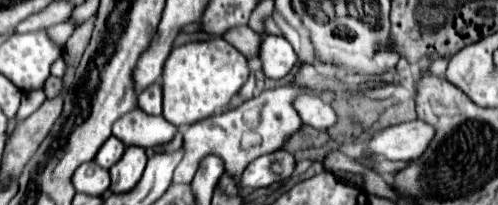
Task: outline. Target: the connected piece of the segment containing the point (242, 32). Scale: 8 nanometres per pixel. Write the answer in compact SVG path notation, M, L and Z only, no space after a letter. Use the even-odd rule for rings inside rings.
M236 26L226 30L226 34L222 36L226 42L230 42L236 50L242 50L242 54L246 58L256 58L258 56L258 46L262 42L262 38L250 30L248 26Z

